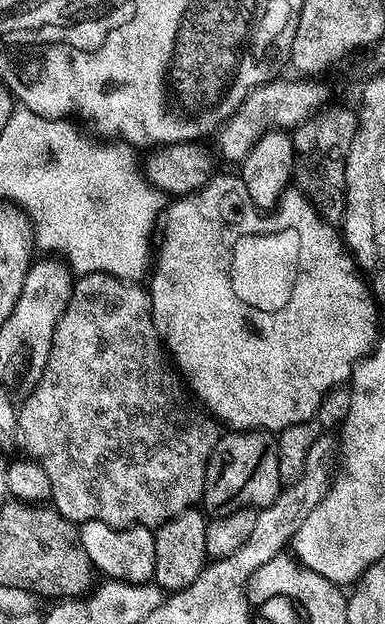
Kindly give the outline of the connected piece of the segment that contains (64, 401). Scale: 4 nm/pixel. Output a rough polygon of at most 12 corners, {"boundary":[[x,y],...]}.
{"boundary":[[80,275],[20,443],[75,525],[197,508],[219,424],[145,286]]}

